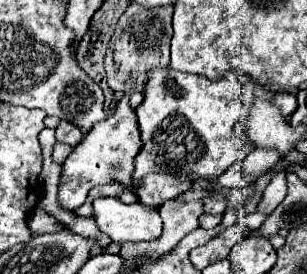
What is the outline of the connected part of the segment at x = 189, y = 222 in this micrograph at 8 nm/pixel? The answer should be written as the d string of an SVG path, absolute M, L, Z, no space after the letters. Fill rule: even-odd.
M167 200L159 208L159 214L163 218L163 234L159 236L159 240L121 243L119 252L121 256L133 258L133 256L145 254L145 256L157 258L157 256L173 250L185 234L189 234L191 230L195 230L199 226L199 216L203 214L203 204L199 200L187 202L187 204Z

